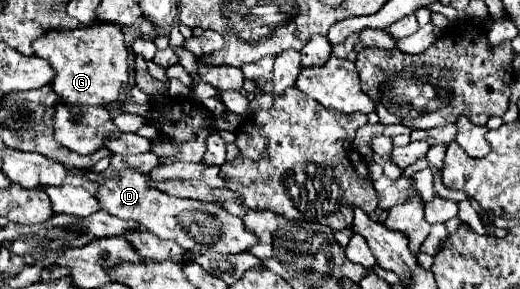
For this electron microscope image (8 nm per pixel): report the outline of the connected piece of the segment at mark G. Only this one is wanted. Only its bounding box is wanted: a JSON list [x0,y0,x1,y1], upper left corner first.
[32,23,128,105]

